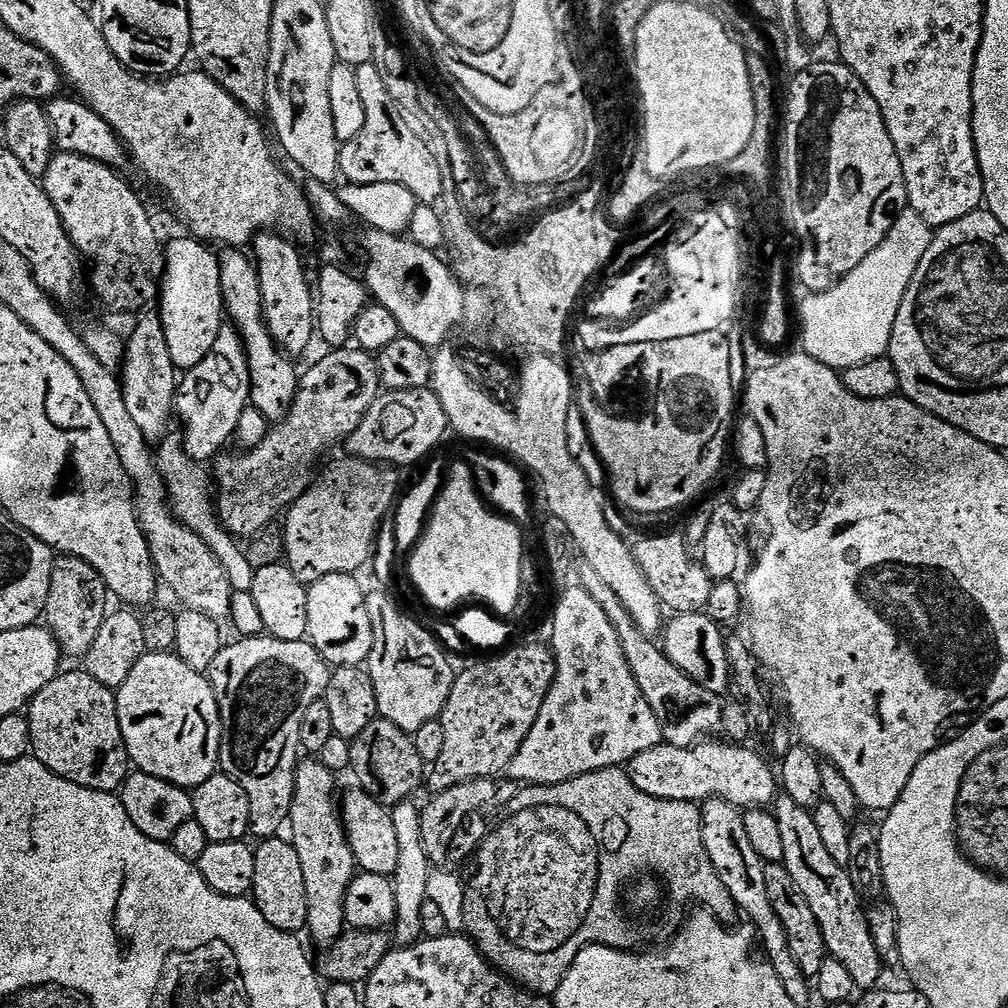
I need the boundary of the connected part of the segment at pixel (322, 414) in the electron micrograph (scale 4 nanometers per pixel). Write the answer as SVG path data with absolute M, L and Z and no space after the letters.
M345 346L327 353L308 373L301 375L298 380L296 397L285 420L273 423L265 438L254 449L241 451L238 456L221 454L214 461L214 484L218 491L215 493L216 515L231 536L237 538L253 538L267 524L275 521L285 510L308 489L313 479L312 467L323 452L331 450L335 444L343 445L354 430L362 422L366 410L381 395L382 385L380 372L371 352L363 352L358 346Z

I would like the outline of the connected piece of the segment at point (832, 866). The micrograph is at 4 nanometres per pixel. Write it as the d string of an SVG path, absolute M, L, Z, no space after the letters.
M777 795L774 815L778 822L778 831L782 834L782 863L786 870L790 870L790 878L794 878L806 902L810 902L810 910L814 910L814 918L818 918L818 926L822 926L822 938L826 938L829 957L846 966L857 989L875 989L879 985L876 983L879 982L880 975L885 975L886 969L880 960L878 946L874 946L874 938L870 938L868 914L862 897L854 888L847 867L834 862L834 857L822 842L813 813L798 806L794 798Z

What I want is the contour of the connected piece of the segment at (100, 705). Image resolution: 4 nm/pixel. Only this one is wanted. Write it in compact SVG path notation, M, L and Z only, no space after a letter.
M61 671L50 683L42 686L42 690L38 690L26 709L26 719L32 739L31 755L41 760L50 771L95 792L119 793L120 787L130 775L130 761L122 730L118 726L118 706L113 689L102 686L98 678L86 671Z

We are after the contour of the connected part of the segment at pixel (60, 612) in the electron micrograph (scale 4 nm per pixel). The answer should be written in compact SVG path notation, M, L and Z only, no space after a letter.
M60 554L53 559L50 594L46 598L42 620L60 643L60 651L65 657L83 658L90 646L94 646L94 638L98 638L98 630L102 630L102 622L110 611L108 600L110 593L106 582L94 566L77 556Z

